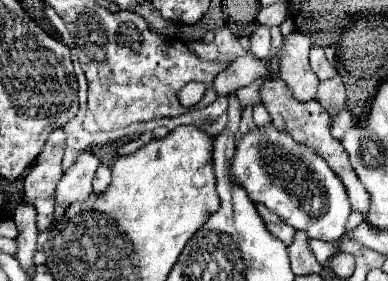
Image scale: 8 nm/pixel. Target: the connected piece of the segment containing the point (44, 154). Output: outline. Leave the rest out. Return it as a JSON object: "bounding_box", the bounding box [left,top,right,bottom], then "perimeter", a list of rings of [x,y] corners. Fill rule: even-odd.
{"bounding_box":[25,128,65,232],"perimeter":[[[63,128],[53,130],[35,158],[29,174],[25,176],[25,202],[33,204],[37,208],[37,228],[39,232],[47,230],[53,218],[53,194],[55,186],[63,176],[61,160],[65,150],[65,132]]]}

